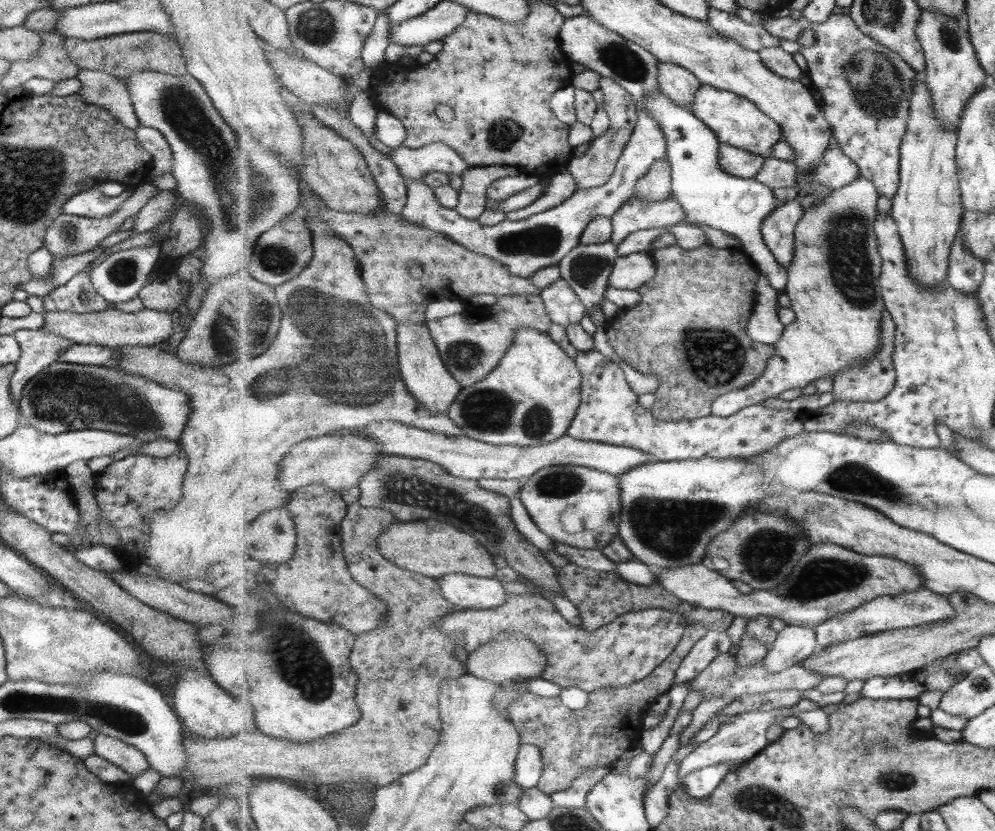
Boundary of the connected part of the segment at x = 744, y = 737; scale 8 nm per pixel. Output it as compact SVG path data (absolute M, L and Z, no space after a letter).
M801 700L794 708L776 708L769 712L757 710L755 712L746 712L745 714L731 715L726 722L724 722L718 733L709 740L702 742L691 754L687 755L680 762L680 780L694 770L701 770L707 766L719 766L721 763L738 762L739 765L745 761L750 761L754 756L757 756L767 745L767 732L769 726L780 722L787 716L795 716L799 711L807 710L809 703Z

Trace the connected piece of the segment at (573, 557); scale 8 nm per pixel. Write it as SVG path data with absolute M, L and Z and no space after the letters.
M556 541L555 544L555 552L557 554L564 556L569 562L578 564L579 566L601 572L613 572L618 567L617 563L603 554L601 548L577 548L576 546Z

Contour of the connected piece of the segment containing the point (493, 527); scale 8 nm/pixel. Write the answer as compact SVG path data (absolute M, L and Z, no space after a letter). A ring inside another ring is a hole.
M385 453L379 463L375 463L373 471L361 477L358 487L362 492L361 506L390 510L401 522L433 519L455 525L475 536L492 555L506 558L509 566L531 583L564 595L558 570L543 556L540 548L517 530L511 516L510 497L485 490L476 480L453 476L435 462Z

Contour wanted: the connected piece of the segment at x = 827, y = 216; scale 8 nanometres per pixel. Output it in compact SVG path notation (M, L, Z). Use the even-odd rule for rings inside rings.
M859 177L855 182L850 182L847 186L840 189L833 189L828 197L823 199L814 207L809 207L803 218L797 224L795 229L796 245L795 245L795 258L792 265L788 268L788 285L786 286L785 293L790 298L790 307L796 312L795 322L787 326L783 330L783 337L781 341L777 342L777 357L774 357L769 361L765 373L760 376L753 384L745 387L745 389L731 391L731 393L723 394L721 397L715 399L713 403L712 414L715 416L721 416L723 418L732 417L734 414L740 412L741 409L748 409L749 406L762 404L768 399L779 397L781 394L787 392L787 390L793 388L804 389L809 386L811 382L820 378L830 379L835 378L841 374L843 370L847 368L853 368L853 366L865 366L869 360L877 358L879 350L881 350L881 336L883 336L883 324L882 318L886 311L886 304L884 303L884 297L880 287L880 276L882 275L882 256L880 255L880 247L878 242L878 236L876 233L876 218L879 213L880 191L876 189L875 183L865 177Z

